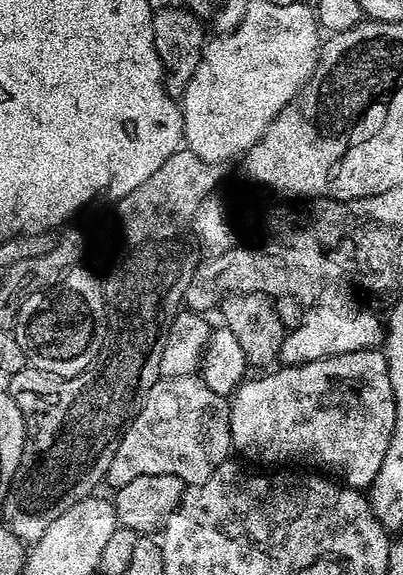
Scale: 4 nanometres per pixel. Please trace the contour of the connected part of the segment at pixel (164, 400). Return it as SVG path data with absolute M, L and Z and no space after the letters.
M198 374L159 378L152 390L148 390L146 401L128 426L124 438L120 438L120 446L116 446L116 458L112 458L112 466L108 466L105 483L117 490L128 486L132 478L140 478L144 474L172 474L180 478L183 485L202 484L228 459L231 452L230 406L227 397L216 394Z

